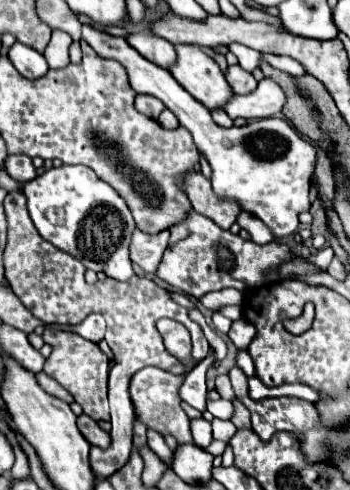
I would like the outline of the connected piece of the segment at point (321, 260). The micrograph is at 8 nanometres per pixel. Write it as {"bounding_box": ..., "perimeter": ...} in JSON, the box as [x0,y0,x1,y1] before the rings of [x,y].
{"bounding_box":[303,247,333,269],"perimeter":[[[323,247],[317,255],[310,255],[303,259],[307,259],[307,261],[311,261],[311,263],[315,263],[317,267],[321,267],[321,269],[327,269],[329,267],[329,263],[331,263],[331,259],[333,259],[333,249],[331,247]]]}

